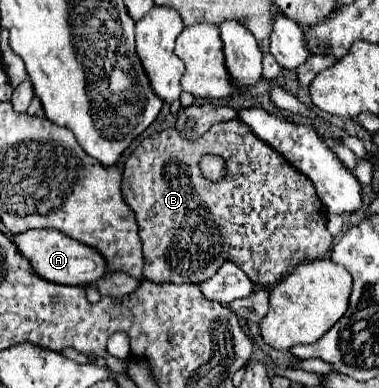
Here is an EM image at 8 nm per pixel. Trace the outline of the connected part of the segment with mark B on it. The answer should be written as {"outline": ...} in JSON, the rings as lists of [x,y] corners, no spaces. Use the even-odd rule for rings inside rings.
{"outline":[[[234,118],[228,122],[218,122],[214,124],[208,134],[202,134],[198,140],[186,140],[178,134],[176,128],[168,128],[156,136],[150,136],[146,140],[140,142],[140,146],[136,146],[132,150],[132,154],[128,156],[126,164],[124,164],[124,174],[122,174],[122,196],[126,200],[126,204],[134,210],[136,214],[136,222],[138,222],[138,234],[142,240],[142,252],[144,252],[144,278],[148,278],[150,282],[162,284],[162,282],[172,282],[172,284],[200,284],[204,280],[208,280],[210,276],[216,274],[216,270],[224,264],[224,262],[234,262],[240,270],[244,270],[244,274],[248,274],[248,278],[252,278],[256,284],[260,286],[268,286],[278,282],[280,278],[284,278],[290,270],[294,270],[298,264],[304,262],[312,262],[316,258],[324,258],[324,254],[332,248],[332,234],[326,230],[326,208],[322,206],[320,198],[316,196],[316,190],[312,186],[312,182],[300,174],[294,166],[290,166],[274,148],[270,148],[266,142],[262,142],[258,136],[254,136],[254,132],[250,130],[250,126],[246,126],[246,122]],[[204,154],[214,154],[220,156],[226,164],[226,174],[222,180],[218,182],[210,182],[202,176],[200,170],[200,160]]]}

